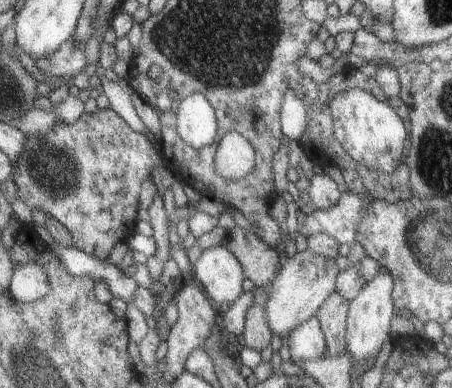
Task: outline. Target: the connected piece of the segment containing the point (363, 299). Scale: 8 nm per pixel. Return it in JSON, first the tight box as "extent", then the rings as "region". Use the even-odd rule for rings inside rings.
{"extent":[345,268,395,362],"region":[[[381,268],[369,282],[365,281],[363,288],[348,302],[345,325],[345,348],[353,362],[366,362],[375,358],[381,345],[389,339],[389,322],[393,318],[395,308],[391,300],[393,280],[385,268]]]}

